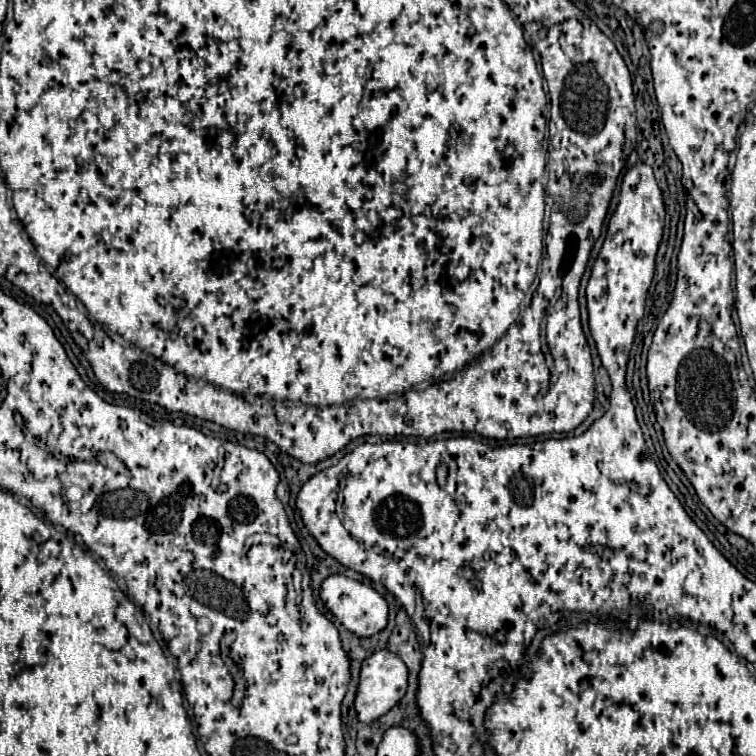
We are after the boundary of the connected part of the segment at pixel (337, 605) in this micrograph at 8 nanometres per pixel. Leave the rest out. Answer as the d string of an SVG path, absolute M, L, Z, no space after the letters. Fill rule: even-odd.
M334 574L322 582L320 598L326 602L330 612L342 622L342 626L346 626L356 636L374 636L382 632L388 624L388 602L370 584L362 584L342 574Z

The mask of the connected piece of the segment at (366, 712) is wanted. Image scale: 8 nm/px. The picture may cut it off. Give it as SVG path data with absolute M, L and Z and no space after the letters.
M388 648L374 652L370 658L366 658L362 662L362 672L360 672L360 684L358 684L358 692L356 692L356 712L358 712L358 720L360 722L374 722L378 720L378 716L386 714L390 708L394 708L394 704L398 704L408 688L408 668L406 664Z

